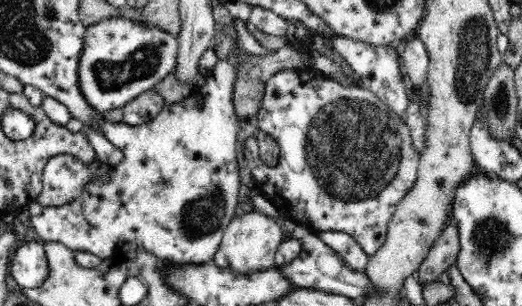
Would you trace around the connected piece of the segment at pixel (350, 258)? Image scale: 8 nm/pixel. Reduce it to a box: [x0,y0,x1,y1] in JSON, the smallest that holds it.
[315,232,369,274]

